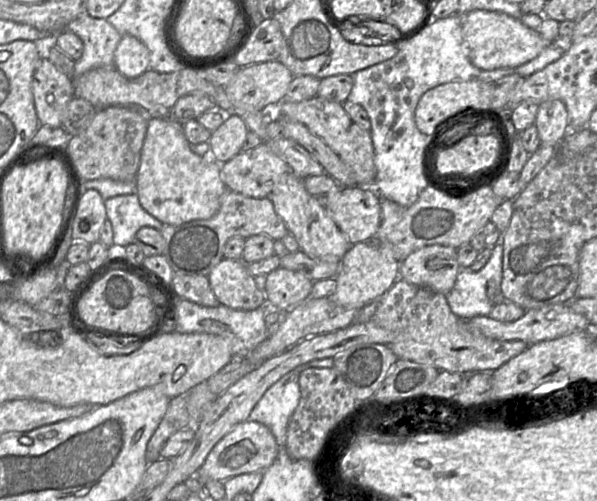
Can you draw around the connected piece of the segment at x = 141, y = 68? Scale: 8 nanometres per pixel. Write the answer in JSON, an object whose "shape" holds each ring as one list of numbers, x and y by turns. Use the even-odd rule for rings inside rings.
{"shape":[[123,35,114,52,114,67,124,77,133,79,149,69,147,47,132,35]]}

